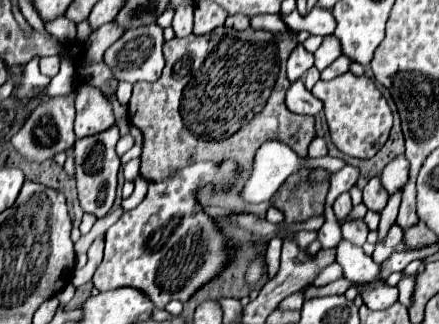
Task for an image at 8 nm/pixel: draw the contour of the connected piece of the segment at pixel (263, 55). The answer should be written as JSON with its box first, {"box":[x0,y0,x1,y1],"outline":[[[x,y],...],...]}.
{"box":[129,27,315,181],"outline":[[[217,27],[207,35],[175,37],[167,41],[163,45],[165,69],[161,79],[155,83],[137,83],[129,101],[129,123],[143,133],[141,177],[147,181],[163,181],[173,169],[209,159],[239,161],[247,175],[253,167],[257,149],[267,139],[277,139],[289,145],[305,159],[309,143],[315,139],[315,119],[289,113],[285,107],[285,93],[291,85],[285,77],[285,63],[297,45],[299,41],[295,33],[271,33],[269,37],[269,31],[235,31],[229,27]]]}

